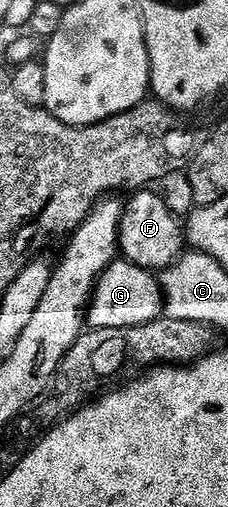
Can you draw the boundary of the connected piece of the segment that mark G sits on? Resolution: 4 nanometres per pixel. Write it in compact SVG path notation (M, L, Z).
M116 261L110 263L95 280L85 319L91 327L132 327L160 318L164 311L160 280L144 267L126 261Z

